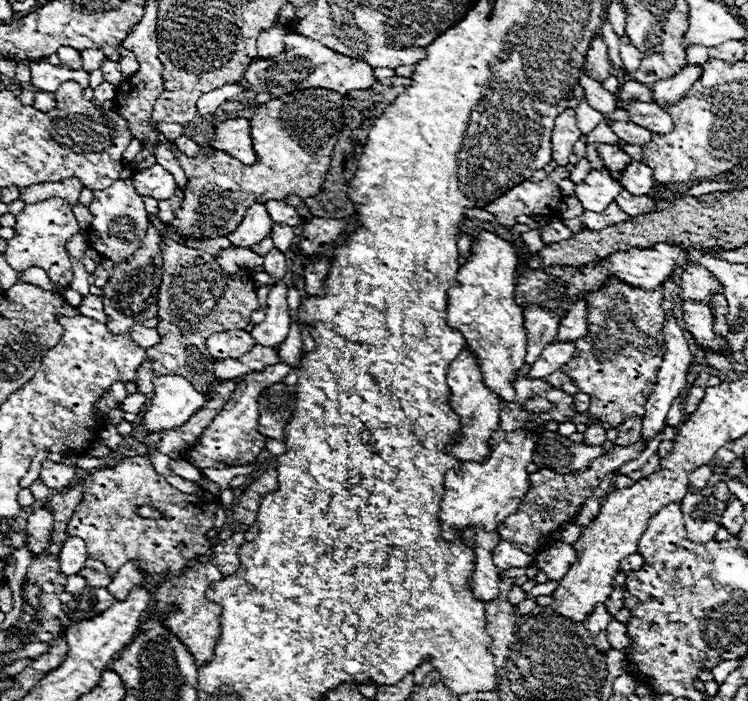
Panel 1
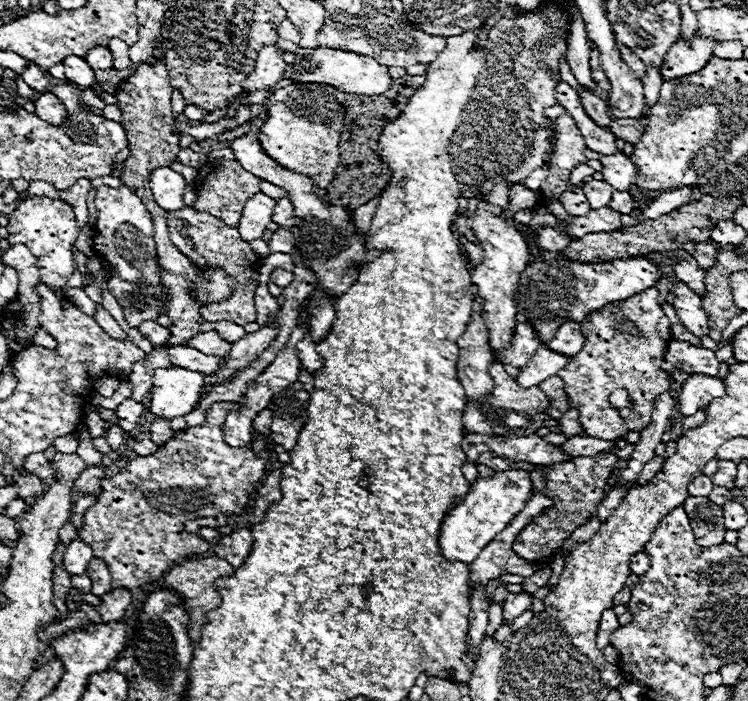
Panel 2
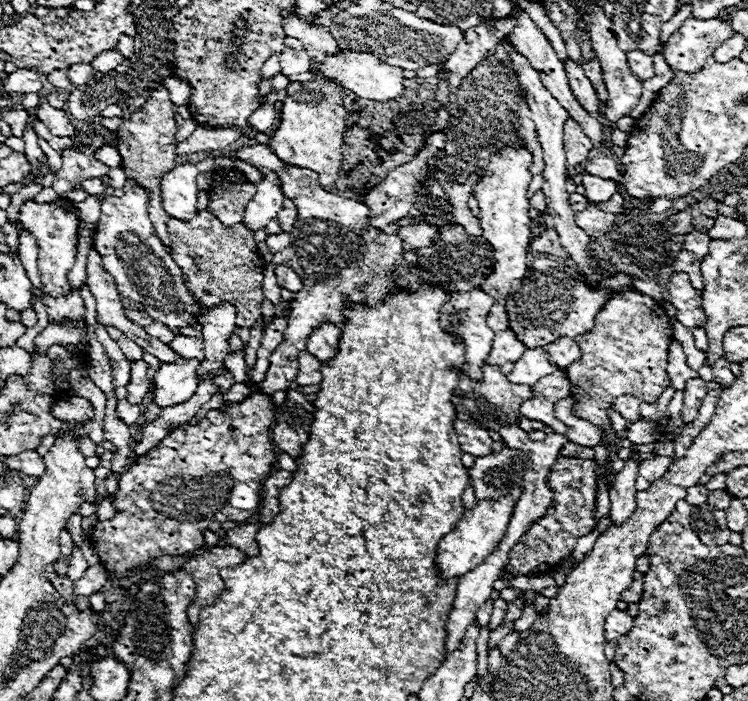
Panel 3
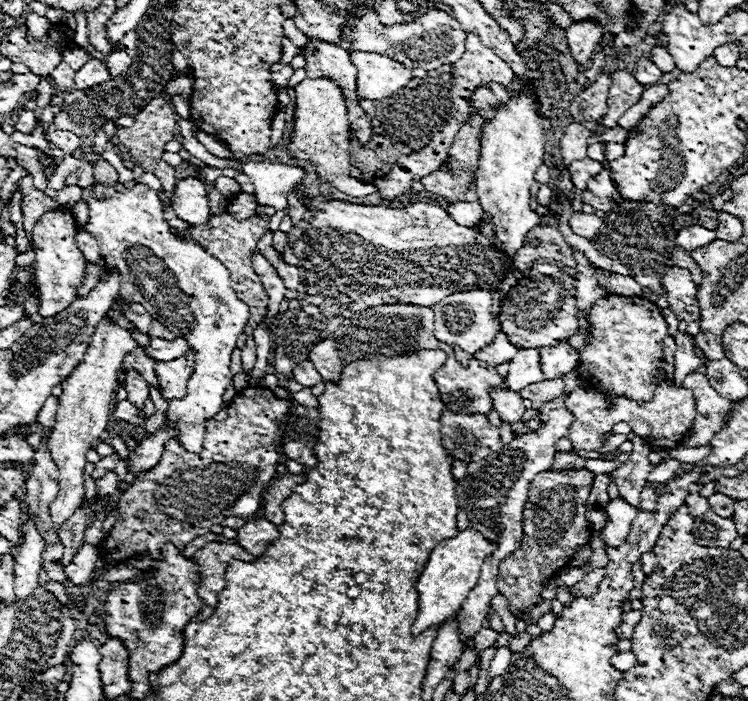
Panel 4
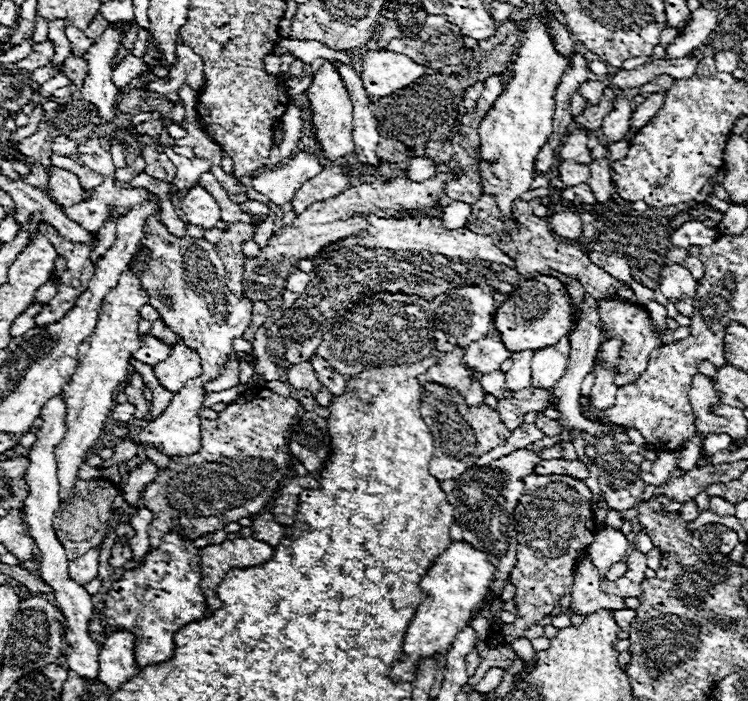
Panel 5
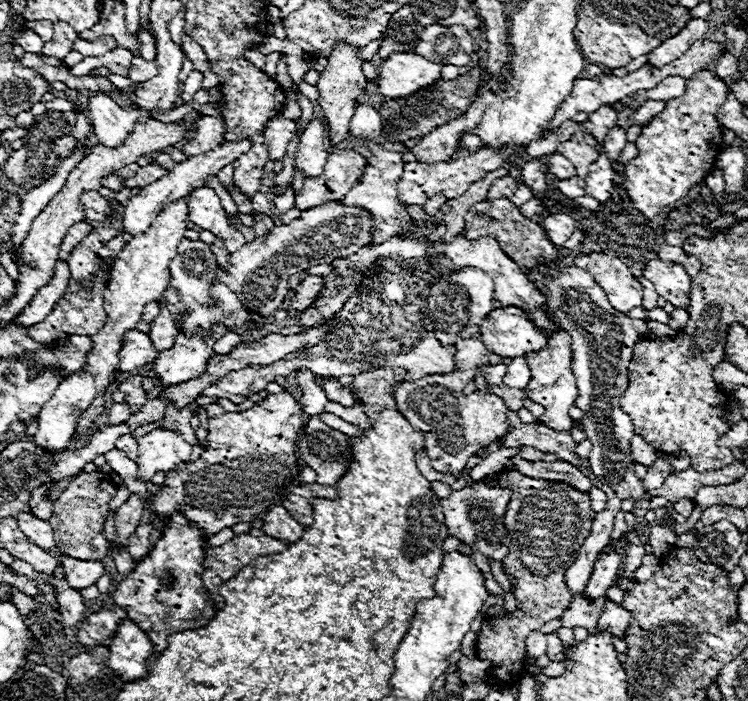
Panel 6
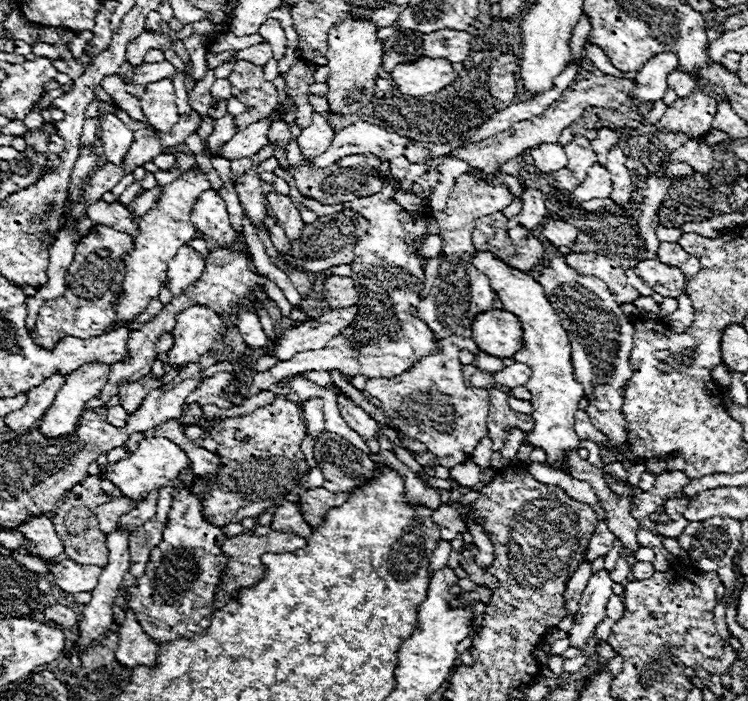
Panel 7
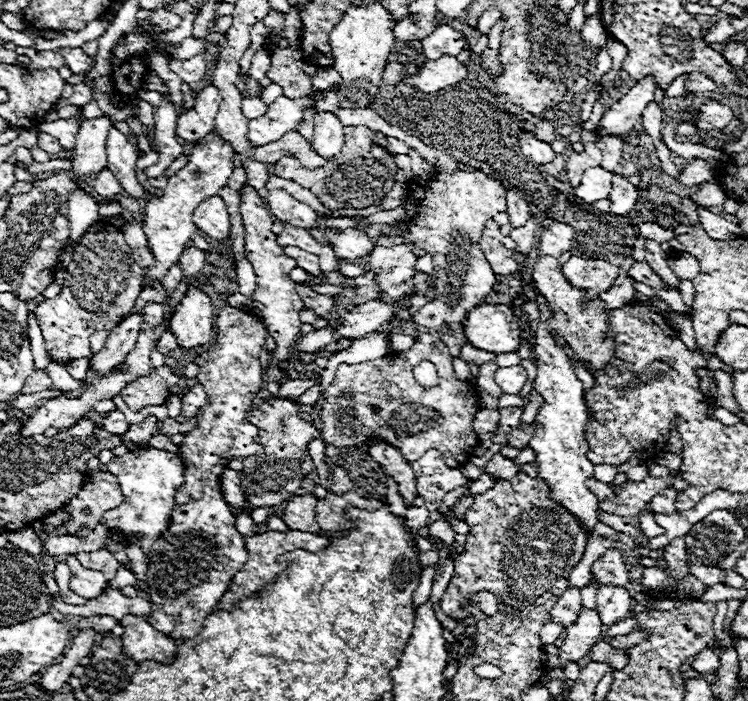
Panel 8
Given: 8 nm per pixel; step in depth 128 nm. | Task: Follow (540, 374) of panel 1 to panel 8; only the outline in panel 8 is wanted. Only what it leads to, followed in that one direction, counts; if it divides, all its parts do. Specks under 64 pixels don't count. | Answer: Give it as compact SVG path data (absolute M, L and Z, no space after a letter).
M518 364L518 366L510 366L510 368L498 368L494 380L496 380L496 384L500 384L504 394L518 394L522 390L522 386L526 384L528 376L526 376L526 370Z

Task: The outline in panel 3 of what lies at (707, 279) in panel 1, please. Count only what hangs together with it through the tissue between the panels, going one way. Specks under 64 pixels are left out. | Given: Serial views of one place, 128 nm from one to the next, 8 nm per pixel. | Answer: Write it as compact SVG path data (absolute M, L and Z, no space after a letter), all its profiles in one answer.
M682 250L682 252L676 256L676 260L674 260L674 264L672 264L672 270L674 270L674 272L686 272L686 274L690 276L690 280L692 280L692 286L694 286L698 292L704 290L702 272L700 272L700 260L698 260L694 254Z

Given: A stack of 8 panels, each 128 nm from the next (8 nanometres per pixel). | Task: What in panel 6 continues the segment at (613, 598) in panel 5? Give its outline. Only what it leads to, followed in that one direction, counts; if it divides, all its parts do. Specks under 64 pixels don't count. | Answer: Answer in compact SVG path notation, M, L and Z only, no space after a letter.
M584 592L576 594L568 606L568 610L564 610L562 614L562 626L566 628L574 628L574 626L582 626L586 630L592 630L596 628L596 622L598 622L598 616L600 612L604 610L604 604L608 602L606 596L602 598L596 598L596 600L590 600L586 598Z

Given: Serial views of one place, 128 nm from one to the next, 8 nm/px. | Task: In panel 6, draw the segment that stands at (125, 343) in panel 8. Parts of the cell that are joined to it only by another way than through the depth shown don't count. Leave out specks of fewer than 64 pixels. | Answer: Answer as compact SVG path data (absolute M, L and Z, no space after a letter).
M76 372L76 374L68 376L64 382L60 382L54 396L48 400L48 404L44 404L44 408L38 414L38 432L34 434L34 444L40 444L40 448L50 450L50 452L62 452L64 448L68 448L76 422L78 422L82 410L88 408L88 404L92 402L94 394L96 394L96 386L94 386L94 380L90 374Z

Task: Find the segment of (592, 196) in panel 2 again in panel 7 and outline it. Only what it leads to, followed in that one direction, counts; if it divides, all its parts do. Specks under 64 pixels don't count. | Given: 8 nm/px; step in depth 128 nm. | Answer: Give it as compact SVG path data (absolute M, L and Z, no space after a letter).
M594 164L592 168L588 168L586 180L574 190L576 200L592 200L592 198L604 200L604 198L610 198L610 194L612 194L610 172L600 164Z

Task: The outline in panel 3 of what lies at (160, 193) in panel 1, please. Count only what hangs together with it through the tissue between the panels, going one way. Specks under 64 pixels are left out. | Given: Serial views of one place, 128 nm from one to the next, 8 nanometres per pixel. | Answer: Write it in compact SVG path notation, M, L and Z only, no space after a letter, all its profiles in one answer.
M207 158L197 164L178 164L174 170L162 176L160 196L164 200L164 210L172 218L188 220L198 214L196 210L196 198L198 198L196 174L211 171L213 167L214 159Z

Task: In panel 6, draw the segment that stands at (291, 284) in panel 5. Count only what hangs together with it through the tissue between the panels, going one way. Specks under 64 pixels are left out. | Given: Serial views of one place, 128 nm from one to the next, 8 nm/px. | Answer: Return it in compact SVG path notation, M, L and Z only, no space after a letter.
M306 276L300 284L298 284L298 290L296 292L302 292L302 296L308 292L310 294L310 300L314 300L320 292L320 284L322 284L322 278L320 276Z

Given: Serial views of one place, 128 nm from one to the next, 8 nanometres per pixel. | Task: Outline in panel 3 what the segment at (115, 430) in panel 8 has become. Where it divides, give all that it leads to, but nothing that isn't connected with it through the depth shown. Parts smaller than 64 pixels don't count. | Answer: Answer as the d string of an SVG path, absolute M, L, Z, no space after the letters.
M118 400L116 414L124 424L130 426L130 424L136 424L136 420L142 416L142 410L138 404L130 404L128 400Z

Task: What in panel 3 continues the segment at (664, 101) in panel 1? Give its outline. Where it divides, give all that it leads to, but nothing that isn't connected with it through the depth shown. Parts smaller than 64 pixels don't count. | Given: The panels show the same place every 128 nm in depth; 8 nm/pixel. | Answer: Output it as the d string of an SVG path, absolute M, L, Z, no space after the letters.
M688 18L666 42L664 60L674 72L698 72L714 50L732 38L732 28L718 18Z

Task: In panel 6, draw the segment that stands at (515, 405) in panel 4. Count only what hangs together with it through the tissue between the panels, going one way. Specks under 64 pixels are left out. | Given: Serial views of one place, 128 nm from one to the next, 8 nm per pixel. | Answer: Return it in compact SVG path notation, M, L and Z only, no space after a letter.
M496 364L496 366L486 366L482 376L490 386L500 386L502 384L502 376L506 374L506 366L504 364Z

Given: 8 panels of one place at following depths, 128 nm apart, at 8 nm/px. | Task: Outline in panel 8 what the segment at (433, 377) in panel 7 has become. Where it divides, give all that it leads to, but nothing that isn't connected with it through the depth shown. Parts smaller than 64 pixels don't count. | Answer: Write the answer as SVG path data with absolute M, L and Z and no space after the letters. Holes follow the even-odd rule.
M434 334L416 336L416 340L414 340L414 344L412 344L410 350L406 350L402 354L398 352L394 356L384 356L384 358L378 358L378 360L372 360L372 362L362 362L362 364L340 364L338 366L334 382L324 392L326 402L324 402L322 414L320 414L322 424L324 424L324 430L322 430L324 440L326 442L334 442L336 446L360 446L362 448L364 440L368 440L370 436L374 436L374 432L378 432L378 434L384 436L384 428L388 426L388 428L394 430L392 444L396 448L400 448L400 452L402 452L402 456L406 460L410 460L410 462L418 460L426 450L436 448L446 458L448 466L460 468L462 462L468 460L468 454L472 452L472 448L478 444L478 434L472 428L474 416L480 410L474 386L468 384L468 382L464 382L464 380L458 380L454 376L450 350ZM422 360L428 360L428 362L432 362L436 366L438 378L440 378L438 386L434 386L434 388L422 388L422 386L418 386L412 370ZM372 406L380 406L380 412L374 414Z

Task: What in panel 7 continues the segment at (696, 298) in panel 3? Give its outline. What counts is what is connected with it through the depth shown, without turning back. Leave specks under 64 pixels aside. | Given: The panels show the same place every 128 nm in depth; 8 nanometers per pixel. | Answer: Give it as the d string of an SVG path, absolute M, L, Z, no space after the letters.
M642 260L634 268L634 274L644 278L644 282L664 298L678 298L684 294L686 276L680 272L680 268L672 268L660 260Z

